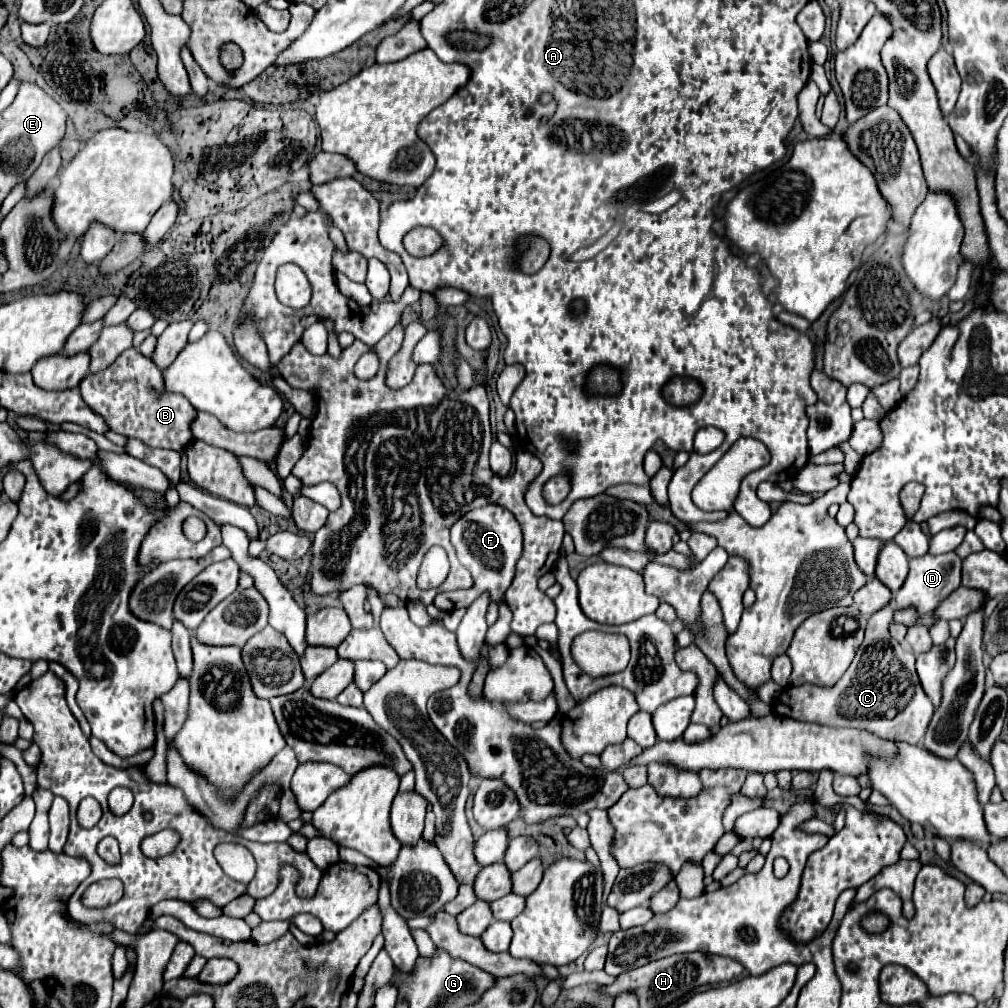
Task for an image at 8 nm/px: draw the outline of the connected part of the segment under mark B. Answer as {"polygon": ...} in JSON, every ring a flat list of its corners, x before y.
{"polygon":[[136,349,124,351,108,369,84,377,80,381,80,395,94,413,104,417,114,433,136,437,150,447,174,451,184,449,192,441,190,421,196,417,196,409,192,409,186,397,164,393,160,369]]}

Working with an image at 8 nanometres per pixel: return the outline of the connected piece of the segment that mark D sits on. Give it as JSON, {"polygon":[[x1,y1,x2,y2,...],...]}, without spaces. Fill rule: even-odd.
{"polygon":[[950,551,950,553,942,553,942,555,922,555,916,559,910,559,910,573,906,577,906,583,902,585,902,589,896,593,894,601,898,605,898,609,910,607,914,605,918,609,918,619,920,623,924,623,926,627,930,627,934,621,938,621,934,617,934,609,954,591,960,587,960,573,962,573,962,559]]}

